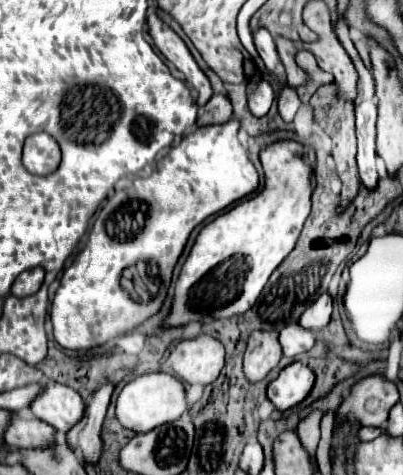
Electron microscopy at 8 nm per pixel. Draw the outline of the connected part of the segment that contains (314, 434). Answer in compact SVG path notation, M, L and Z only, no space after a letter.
M313 410L306 418L304 418L297 426L298 436L301 443L306 447L310 457L316 457L316 450L320 440L320 422L322 412Z

